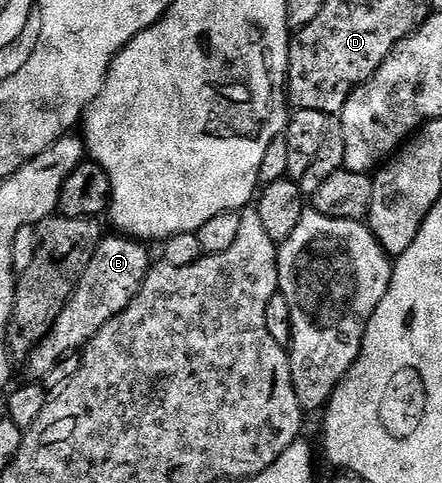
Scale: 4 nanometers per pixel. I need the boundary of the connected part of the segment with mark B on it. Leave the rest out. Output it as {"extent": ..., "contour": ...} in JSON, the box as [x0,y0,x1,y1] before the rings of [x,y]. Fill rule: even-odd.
{"extent":[26,236,153,379],"contour":[[[104,236],[97,251],[93,251],[93,259],[89,267],[85,267],[85,275],[81,275],[69,303],[65,303],[65,311],[57,315],[49,335],[45,335],[31,356],[26,358],[28,378],[46,379],[62,365],[65,358],[78,354],[86,347],[93,335],[97,335],[97,331],[109,323],[109,319],[121,315],[121,311],[133,303],[137,291],[141,291],[153,264],[151,253],[147,250],[150,248],[133,237],[114,236]]]}

